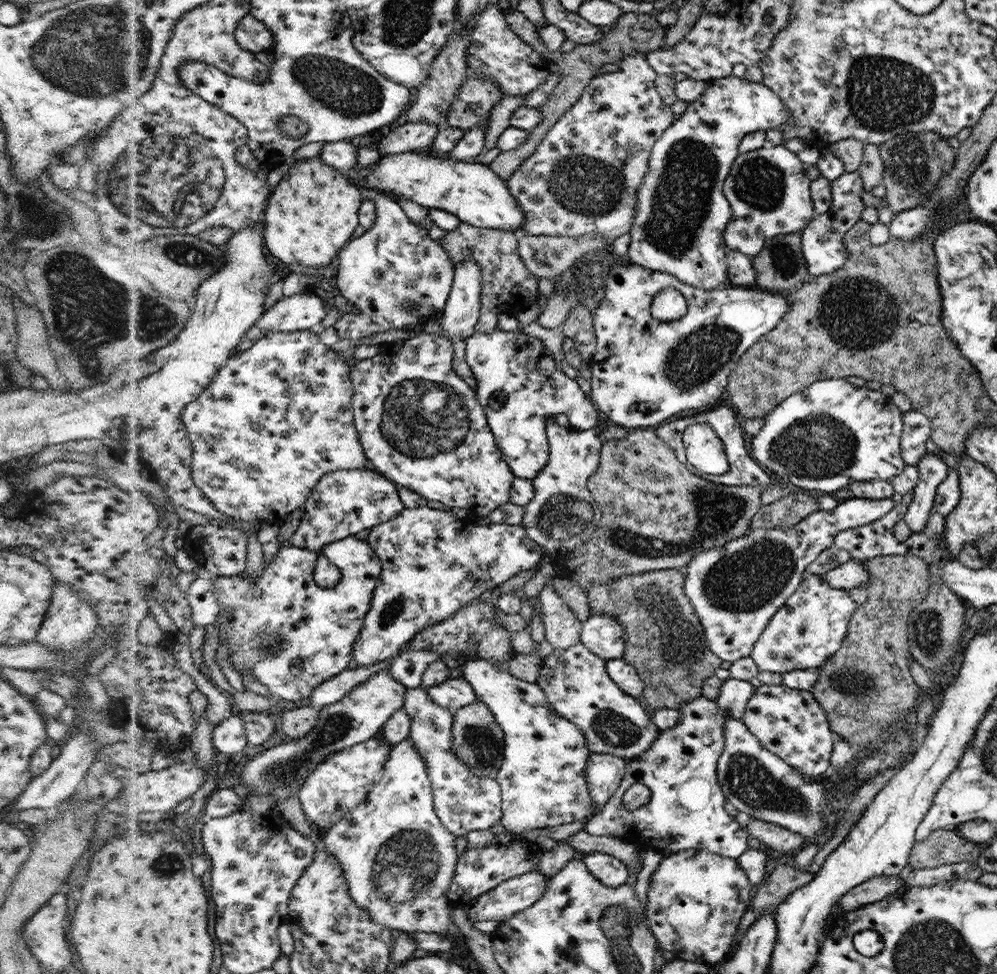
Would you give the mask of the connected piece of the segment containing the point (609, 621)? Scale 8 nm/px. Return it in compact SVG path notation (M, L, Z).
M591 614L583 622L579 642L605 661L620 658L626 652L626 631L613 615Z

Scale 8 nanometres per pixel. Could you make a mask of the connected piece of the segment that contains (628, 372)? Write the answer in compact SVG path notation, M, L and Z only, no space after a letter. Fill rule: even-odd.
M630 262L606 265L602 277L604 298L593 316L597 348L589 361L590 397L610 424L623 428L655 429L684 410L698 410L724 399L727 384L739 359L770 332L791 308L786 293L731 285L712 290L701 289L684 284L671 273L658 272ZM665 288L675 288L686 298L686 314L678 320L661 322L651 315L653 298Z

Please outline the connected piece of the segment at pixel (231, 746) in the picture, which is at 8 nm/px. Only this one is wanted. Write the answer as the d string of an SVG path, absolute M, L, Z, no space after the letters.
M235 714L232 718L217 725L214 731L216 748L224 754L240 754L248 748L249 734L243 715Z

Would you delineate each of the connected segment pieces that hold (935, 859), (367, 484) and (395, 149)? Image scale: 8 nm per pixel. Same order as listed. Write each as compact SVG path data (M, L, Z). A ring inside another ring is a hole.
M954 827L940 828L911 848L909 866L914 869L936 868L942 865L975 862L981 853L974 841L961 836Z
M372 469L342 470L328 474L308 499L303 521L292 536L292 546L322 553L324 548L355 536L363 530L378 527L404 510L395 482Z
M416 122L399 126L377 142L379 149L386 154L395 155L418 152L430 148L439 135L439 127L427 122Z

